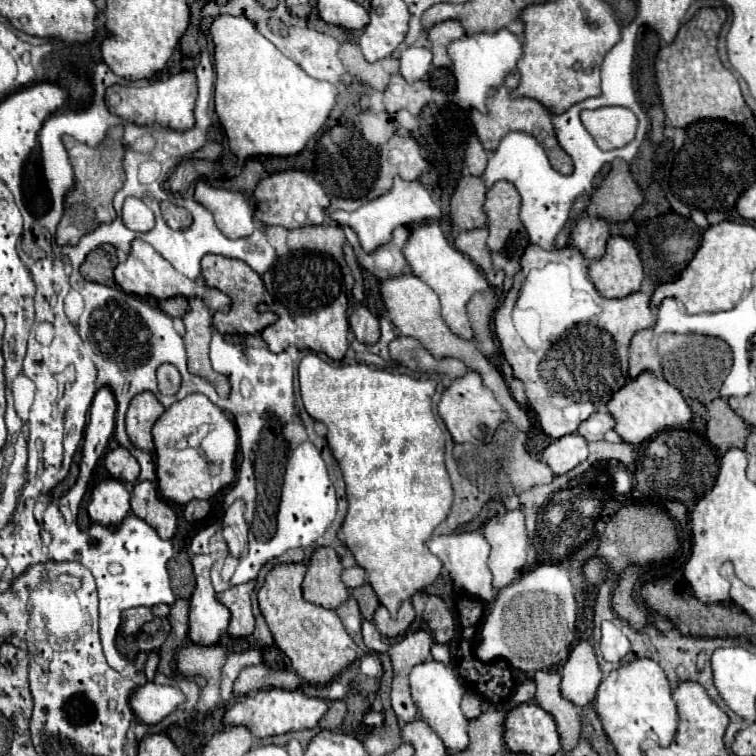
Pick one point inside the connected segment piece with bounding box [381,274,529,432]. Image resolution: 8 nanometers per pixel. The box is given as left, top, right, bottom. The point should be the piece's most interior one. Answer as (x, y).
(412, 306)

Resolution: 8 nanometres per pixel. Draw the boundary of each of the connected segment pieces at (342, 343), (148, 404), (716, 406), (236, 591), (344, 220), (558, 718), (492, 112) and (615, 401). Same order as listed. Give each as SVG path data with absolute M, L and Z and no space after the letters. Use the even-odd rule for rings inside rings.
M313 250L279 256L263 274L263 284L273 298L271 310L279 316L275 324L261 332L269 350L283 352L287 346L297 346L299 350L323 352L333 360L341 360L345 356L349 348L347 296L341 268L331 256Z
M151 392L137 394L131 400L127 416L125 416L125 428L127 428L129 440L133 442L135 448L145 450L145 452L153 452L151 428L163 412L165 412L165 408Z
M715 398L707 404L707 438L723 454L729 448L743 448L749 428L743 418L733 412L723 398Z
M255 580L233 586L221 594L217 594L217 600L221 604L225 604L231 612L231 622L227 626L227 632L233 638L245 638L249 634L253 634L253 626L255 626L255 618L251 612L251 592L255 590Z
M395 178L393 188L385 196L379 196L379 198L363 204L359 210L353 210L353 212L337 210L331 214L331 220L335 220L339 226L349 226L355 230L359 244L365 252L373 252L379 246L387 244L391 240L391 232L397 226L415 226L415 224L421 224L421 222L433 220L433 218L441 218L441 210L433 202L427 188L419 180L405 182L401 178Z
M539 670L533 674L533 682L537 686L535 704L553 716L553 720L557 724L559 738L561 738L563 752L573 750L579 742L581 718L579 718L577 706L573 702L565 700L559 692L559 684L561 684L559 672Z
M509 74L505 86L499 88L499 90L489 98L489 104L487 104L489 112L487 112L487 114L479 114L479 112L477 112L477 116L471 116L473 126L475 126L475 130L477 130L477 136L479 136L481 144L483 144L483 148L485 148L487 152L493 152L493 150L499 146L499 142L503 140L505 134L509 134L509 132L527 132L527 134L531 134L531 136L543 146L543 150L547 152L547 158L549 158L551 166L553 166L557 172L561 172L561 174L571 174L571 172L573 172L573 162L571 162L569 154L559 146L559 142L557 142L557 138L555 138L553 124L551 124L551 112L549 112L545 106L541 106L537 100L533 100L533 98L511 98L509 90L511 90L511 84L517 82L515 78L517 78L515 74Z
M641 372L637 378L629 380L611 396L607 410L615 420L615 432L629 444L641 444L663 428L681 426L691 420L691 408L685 404L685 398L679 394L679 390L665 380L655 378L653 372Z

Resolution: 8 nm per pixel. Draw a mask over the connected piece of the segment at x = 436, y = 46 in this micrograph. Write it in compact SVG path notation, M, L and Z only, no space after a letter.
M447 20L447 22L439 22L435 24L431 30L429 30L429 50L433 54L433 66L435 68L447 68L451 66L451 60L447 56L447 46L461 38L465 34L463 26L457 22L457 20Z

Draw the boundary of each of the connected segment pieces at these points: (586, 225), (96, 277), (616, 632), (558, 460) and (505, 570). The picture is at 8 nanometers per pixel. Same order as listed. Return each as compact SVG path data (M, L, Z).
M583 216L577 220L577 224L571 230L573 246L587 258L597 260L605 254L605 244L609 240L609 226L601 218Z
M103 244L87 254L79 272L89 282L99 282L103 286L115 286L113 270L117 266L117 254L111 244Z
M605 620L601 624L601 642L599 642L599 646L601 646L603 658L609 660L609 662L621 662L627 656L629 648L631 648L627 636L609 620Z
M567 434L563 438L553 440L543 450L541 456L555 474L565 474L577 464L581 464L589 456L589 450L587 450L587 442L583 436Z
M519 510L493 516L483 526L483 536L491 544L489 568L493 572L493 586L497 590L509 586L527 562L527 532L525 518Z

